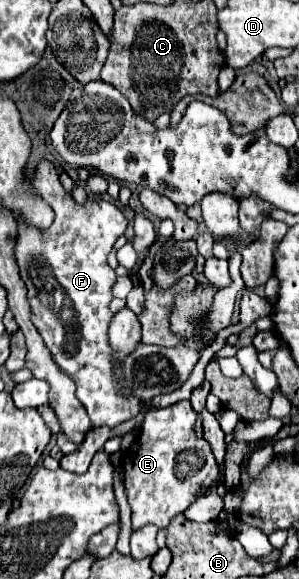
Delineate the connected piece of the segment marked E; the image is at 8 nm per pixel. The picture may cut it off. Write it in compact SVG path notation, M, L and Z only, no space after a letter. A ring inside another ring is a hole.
M181 400L158 410L150 410L142 432L124 452L124 484L128 492L128 504L132 508L132 528L138 530L146 524L166 528L182 510L194 504L206 488L218 476L218 464L210 450L210 444L204 438L198 439L194 433L197 414L189 400ZM194 454L202 456L202 464ZM128 478L128 482L126 482Z

